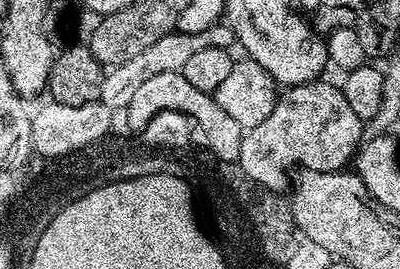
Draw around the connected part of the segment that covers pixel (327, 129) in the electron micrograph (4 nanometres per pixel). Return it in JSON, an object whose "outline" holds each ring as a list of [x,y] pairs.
{"outline":[[[314,81],[304,83],[298,87],[288,88],[278,98],[275,109],[277,111],[277,137],[281,137],[281,155],[275,163],[265,163],[262,167],[264,183],[272,187],[280,187],[284,183],[284,166],[293,165],[306,171],[345,171],[354,162],[358,147],[363,142],[363,122],[355,115],[347,103],[342,88],[337,83]]]}

